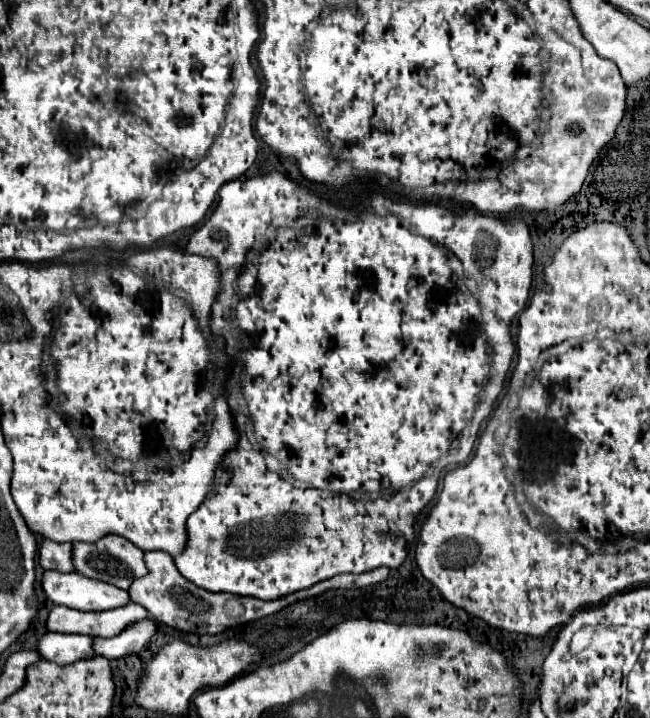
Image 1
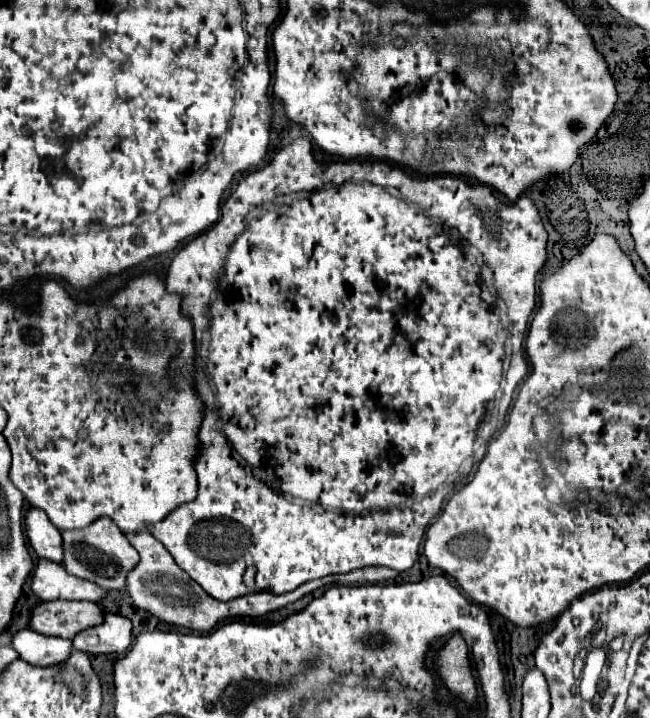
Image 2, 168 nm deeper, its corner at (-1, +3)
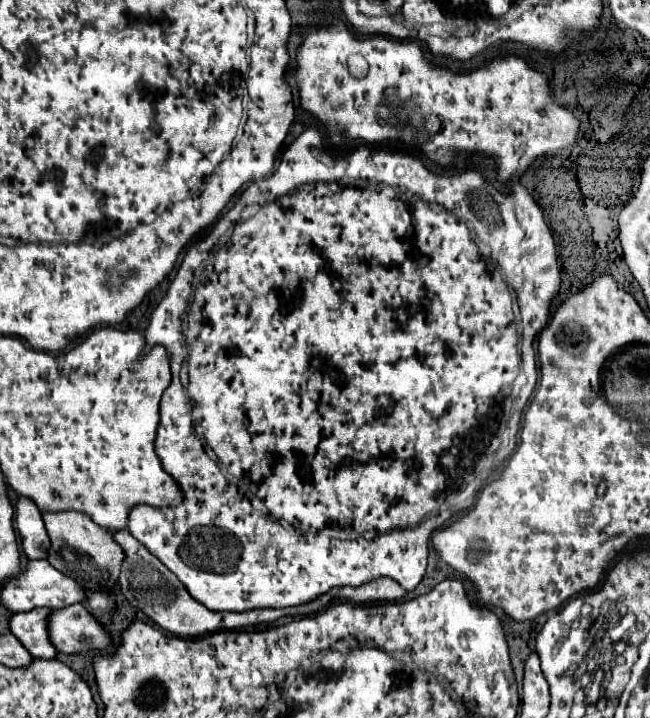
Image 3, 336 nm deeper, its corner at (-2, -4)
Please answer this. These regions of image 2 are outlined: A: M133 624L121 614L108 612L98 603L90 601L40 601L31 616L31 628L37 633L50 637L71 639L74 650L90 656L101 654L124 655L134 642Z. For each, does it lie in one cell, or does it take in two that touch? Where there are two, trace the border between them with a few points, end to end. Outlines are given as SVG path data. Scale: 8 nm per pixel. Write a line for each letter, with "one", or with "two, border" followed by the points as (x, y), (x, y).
A: two, border (107, 611), (100, 624), (81, 630), (72, 640)

